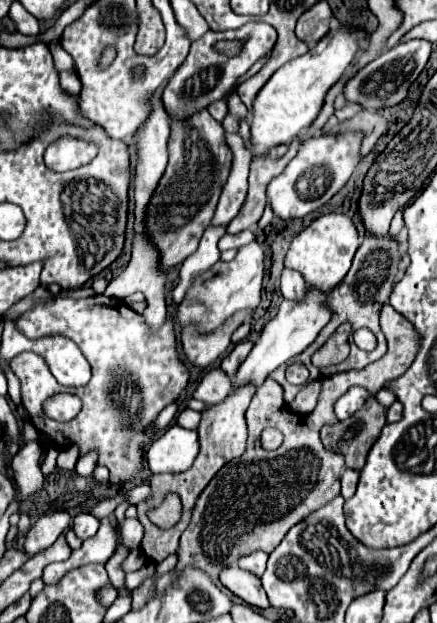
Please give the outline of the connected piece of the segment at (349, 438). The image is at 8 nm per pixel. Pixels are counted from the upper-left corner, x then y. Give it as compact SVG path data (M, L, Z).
M369 396L357 414L343 422L325 424L321 428L321 440L329 450L337 450L345 454L347 468L361 470L371 444L379 438L383 426L387 424L387 408L377 402L377 398Z

